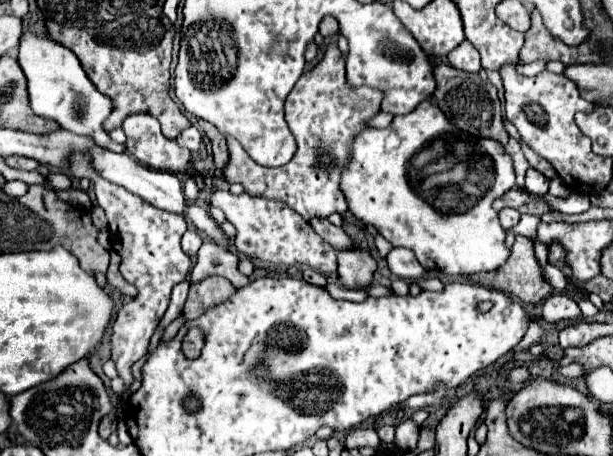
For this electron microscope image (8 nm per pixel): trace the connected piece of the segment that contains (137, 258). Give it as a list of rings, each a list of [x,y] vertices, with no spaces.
[[[81,154],[71,160],[71,174],[95,182],[97,202],[105,210],[105,216],[109,220],[113,250],[123,258],[121,274],[139,290],[137,298],[119,310],[111,338],[111,360],[115,362],[119,378],[125,382],[125,386],[129,386],[133,382],[131,366],[147,354],[149,340],[169,306],[173,286],[185,280],[187,272],[192,268],[191,258],[181,248],[181,238],[188,226],[183,216],[155,208],[141,196],[135,196],[117,184],[103,182],[103,178],[95,174],[93,166],[85,162]]]

